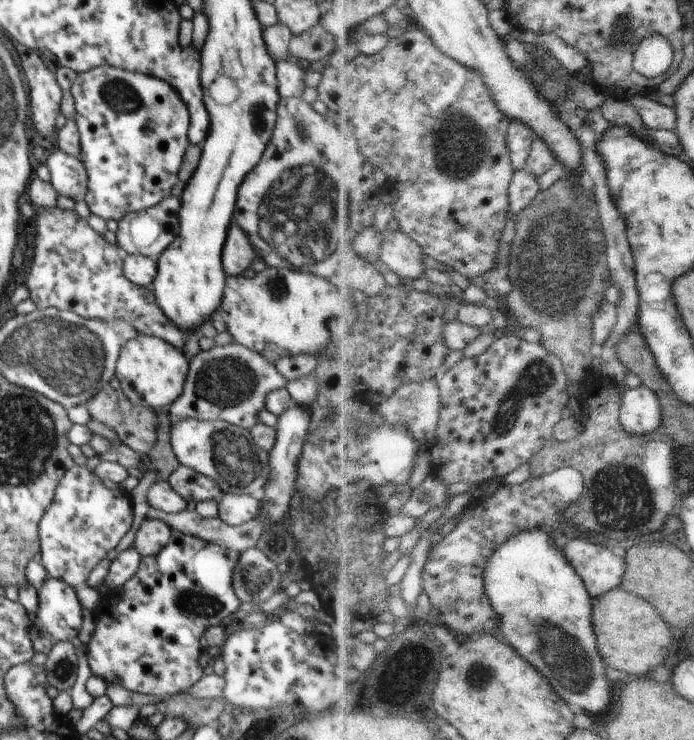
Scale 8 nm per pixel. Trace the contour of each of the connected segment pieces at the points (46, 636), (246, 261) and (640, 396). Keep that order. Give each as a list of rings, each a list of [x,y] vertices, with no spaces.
[[[50,576],[37,590],[37,594],[39,604],[37,617],[33,621],[35,633],[33,634],[32,645],[34,646],[34,653],[41,652],[48,655],[58,642],[70,641],[79,636],[84,622],[83,607],[76,595],[76,588]]]
[[[240,226],[229,228],[225,244],[221,258],[227,276],[232,275],[235,278],[242,275],[251,266],[251,262],[258,259],[256,251],[252,252],[254,248],[248,234]]]
[[[649,387],[630,389],[623,401],[621,422],[632,435],[646,435],[663,427],[661,397]]]

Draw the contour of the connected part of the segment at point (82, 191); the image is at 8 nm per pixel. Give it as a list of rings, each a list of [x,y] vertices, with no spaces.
[[[49,146],[45,165],[50,171],[50,182],[57,196],[70,198],[74,202],[85,202],[88,192],[88,174],[79,158]]]

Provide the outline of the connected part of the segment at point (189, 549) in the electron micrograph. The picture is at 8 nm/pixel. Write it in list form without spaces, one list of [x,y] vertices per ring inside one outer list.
[[[173,530],[172,537],[155,556],[142,557],[138,571],[118,591],[118,604],[126,604],[128,600],[128,614],[132,618],[132,634],[134,634],[134,662],[130,662],[130,674],[124,674],[122,682],[124,688],[138,690],[144,696],[176,695],[190,690],[198,680],[207,672],[200,666],[200,636],[210,626],[220,625],[228,616],[240,610],[242,602],[232,588],[233,571],[240,554],[234,550],[217,546],[216,544],[201,540],[199,537],[186,535],[181,531]]]

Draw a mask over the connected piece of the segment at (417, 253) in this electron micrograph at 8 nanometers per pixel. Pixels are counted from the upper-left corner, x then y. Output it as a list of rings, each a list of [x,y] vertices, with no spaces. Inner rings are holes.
[[[386,229],[381,255],[381,266],[397,273],[402,279],[423,278],[425,251],[417,240],[402,230]]]

